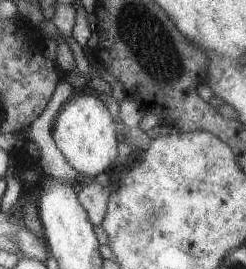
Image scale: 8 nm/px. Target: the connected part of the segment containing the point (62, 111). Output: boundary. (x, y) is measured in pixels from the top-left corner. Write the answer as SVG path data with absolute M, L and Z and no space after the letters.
M89 93L73 94L59 108L51 123L52 139L67 163L82 176L103 174L117 157L116 125L105 104Z

